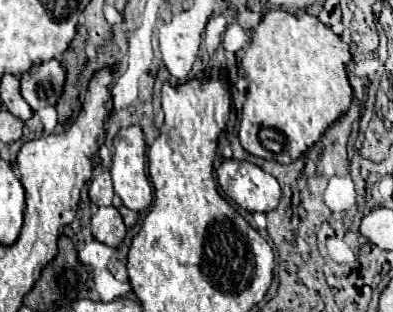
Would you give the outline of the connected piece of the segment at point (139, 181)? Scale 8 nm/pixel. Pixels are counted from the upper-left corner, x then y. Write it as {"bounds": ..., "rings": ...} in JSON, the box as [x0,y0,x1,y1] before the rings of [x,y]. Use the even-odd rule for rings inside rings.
{"bounds":[111,126,153,211],"rings":[[[130,126],[119,131],[113,139],[111,177],[115,195],[121,197],[123,205],[131,211],[143,211],[153,201],[153,191],[145,173],[145,141],[139,126]]]}

